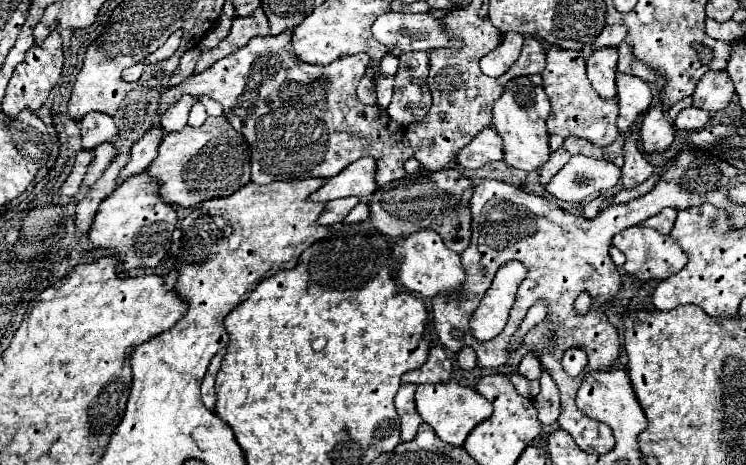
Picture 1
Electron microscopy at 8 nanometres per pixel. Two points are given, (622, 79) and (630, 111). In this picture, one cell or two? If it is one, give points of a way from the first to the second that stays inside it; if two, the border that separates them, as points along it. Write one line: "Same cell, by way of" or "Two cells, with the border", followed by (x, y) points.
Same cell, by way of (627, 109)

